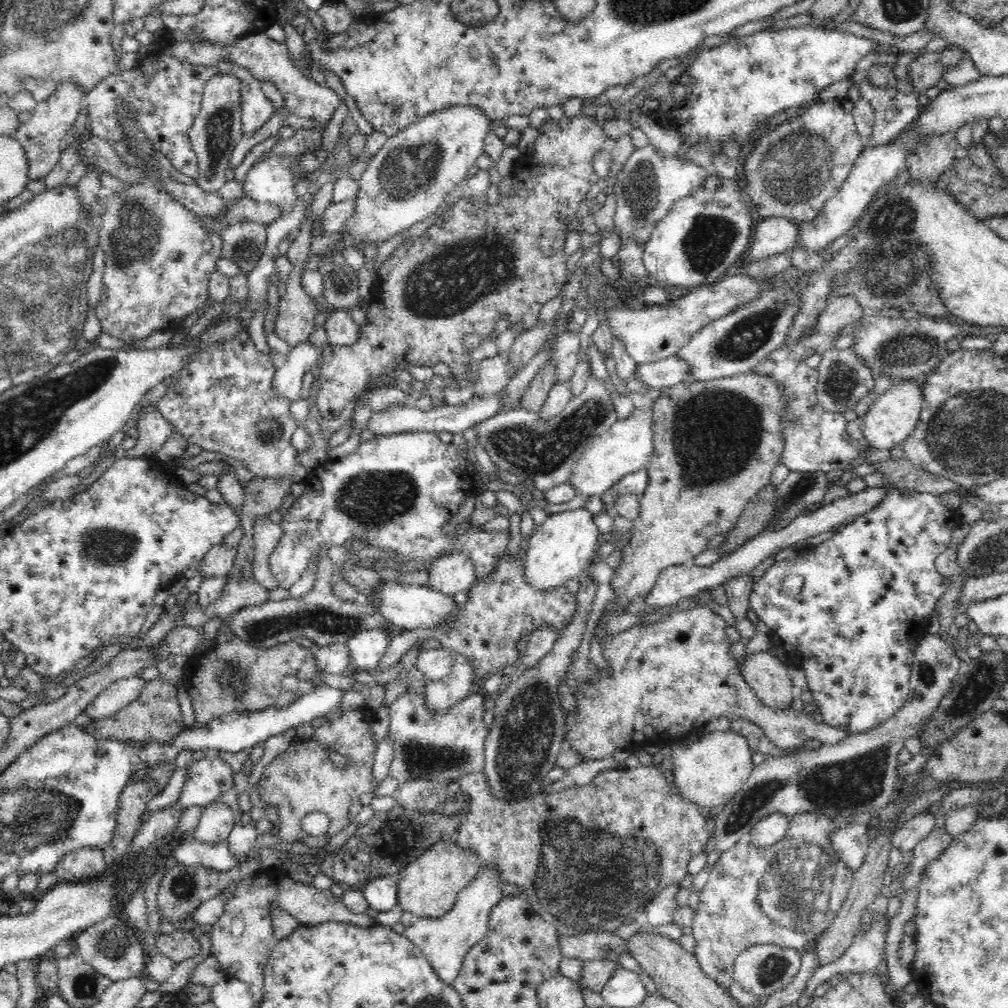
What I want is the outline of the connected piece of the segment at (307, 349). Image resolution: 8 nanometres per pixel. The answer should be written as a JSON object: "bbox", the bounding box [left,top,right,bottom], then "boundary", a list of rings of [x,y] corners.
{"bbox":[272,341,324,401],"boundary":[[[310,341],[291,347],[286,362],[276,368],[272,389],[278,395],[284,395],[291,401],[300,397],[300,385],[304,374],[311,366],[316,366],[324,354],[324,348],[317,348]]]}

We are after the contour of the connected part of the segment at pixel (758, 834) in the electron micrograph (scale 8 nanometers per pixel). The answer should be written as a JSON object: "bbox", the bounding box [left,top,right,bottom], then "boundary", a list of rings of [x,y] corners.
{"bbox":[750,813,790,847],"boundary":[[[772,813],[764,816],[750,831],[750,845],[769,847],[786,836],[790,818],[784,813]]]}

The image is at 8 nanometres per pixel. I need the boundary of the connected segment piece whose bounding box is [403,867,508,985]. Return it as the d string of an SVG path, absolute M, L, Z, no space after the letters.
M482 867L480 874L464 887L457 896L452 910L440 918L416 918L413 924L406 927L403 936L409 939L416 948L420 948L424 957L432 964L434 971L445 984L453 985L466 954L488 933L489 917L492 908L502 900L502 886L505 883L500 877L500 871Z

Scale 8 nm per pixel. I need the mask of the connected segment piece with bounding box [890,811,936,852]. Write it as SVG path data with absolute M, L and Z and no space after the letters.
M930 811L919 812L904 822L903 826L890 838L890 843L892 847L902 852L910 852L934 829L936 829L936 815Z

